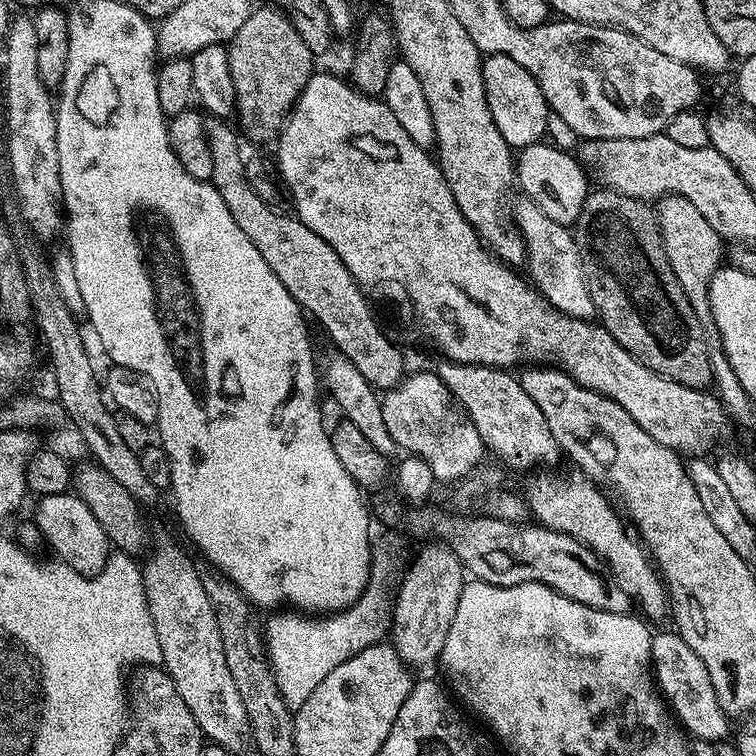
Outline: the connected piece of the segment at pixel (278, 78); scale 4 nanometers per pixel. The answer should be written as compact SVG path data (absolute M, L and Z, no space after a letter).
M254 7L226 48L236 91L234 116L240 119L239 131L252 140L271 141L279 133L306 82L314 75L312 52L302 42L287 12L276 8Z

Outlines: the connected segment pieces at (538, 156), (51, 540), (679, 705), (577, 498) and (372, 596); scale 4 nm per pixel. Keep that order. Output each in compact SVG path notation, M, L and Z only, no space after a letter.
M551 142L531 144L519 149L514 164L514 180L525 197L533 200L542 214L554 218L554 222L565 226L575 225L576 219L590 191L590 180L586 169L571 151L557 148Z
M71 491L39 497L34 523L38 526L45 545L52 547L57 561L70 566L83 576L96 576L103 572L110 555L110 545L98 518L94 518L90 506Z
M675 630L657 631L652 638L652 670L655 683L662 693L671 713L689 737L697 740L723 740L729 735L730 717L724 713L714 694L714 682L702 666L702 658L686 646Z
M556 470L537 471L535 473L537 476L528 484L526 508L531 515L532 512L536 515L533 516L535 523L542 528L549 528L575 540L581 540L585 546L592 549L601 561L606 562L607 571L612 579L623 586L625 592L634 601L635 607L637 604L641 608L639 611L649 621L667 617L670 612L668 589L664 587L660 573L657 572L656 565L652 563L644 545L635 535L630 534L617 505L609 499L605 489L596 481L589 480L579 470L552 471Z
M373 547L372 575L368 577L368 585L359 598L342 612L316 614L311 618L296 610L280 610L269 615L272 617L266 620L262 628L264 645L278 690L288 708L300 708L302 702L314 694L314 686L318 686L318 682L322 682L322 678L326 678L334 666L342 666L342 662L354 654L362 654L366 646L379 644L389 635L390 593L397 579L395 564L394 549Z

